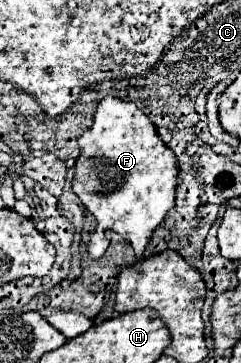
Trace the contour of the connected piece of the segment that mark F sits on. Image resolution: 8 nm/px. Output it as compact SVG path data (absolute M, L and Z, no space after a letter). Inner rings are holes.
M103 97L97 103L97 111L93 117L93 125L79 137L81 155L75 161L75 175L73 175L73 191L85 205L89 213L97 219L97 227L117 231L123 235L131 245L137 257L141 257L145 245L149 243L153 231L165 219L165 215L175 207L175 189L179 183L179 163L175 153L161 141L157 135L157 127L151 119L139 111L133 103L117 99L117 97Z

